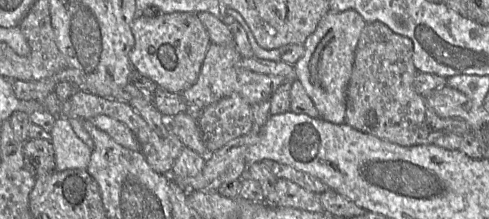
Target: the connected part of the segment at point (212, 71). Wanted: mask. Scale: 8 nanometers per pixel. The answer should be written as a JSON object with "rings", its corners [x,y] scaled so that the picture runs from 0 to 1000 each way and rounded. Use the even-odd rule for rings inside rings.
{"rings":[[[479,192],[460,205],[431,196],[421,237],[403,370],[372,420],[372,438],[384,470],[413,475],[423,489],[458,443],[483,425],[515,484],[548,461],[569,397],[589,370],[577,347],[544,342],[501,320],[489,301],[493,265],[495,256]]]}

